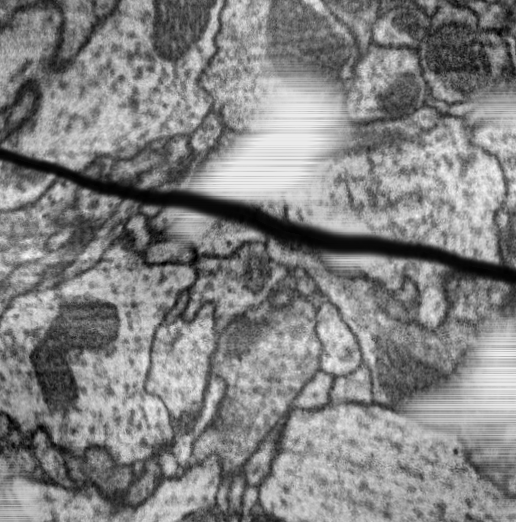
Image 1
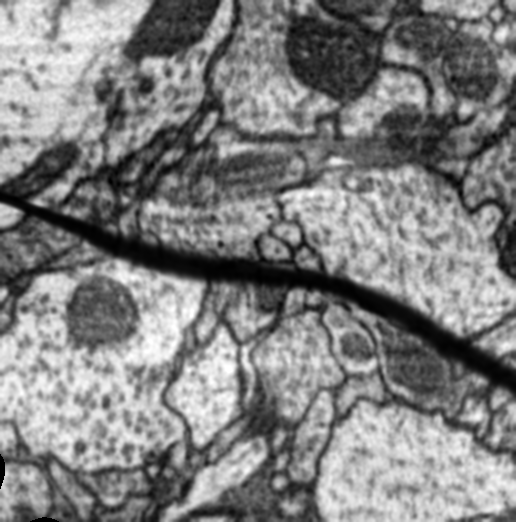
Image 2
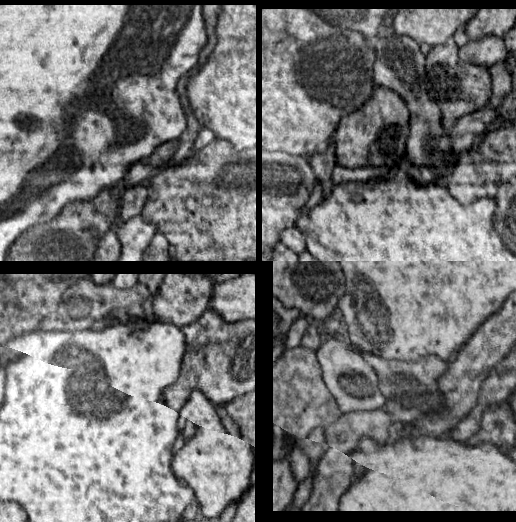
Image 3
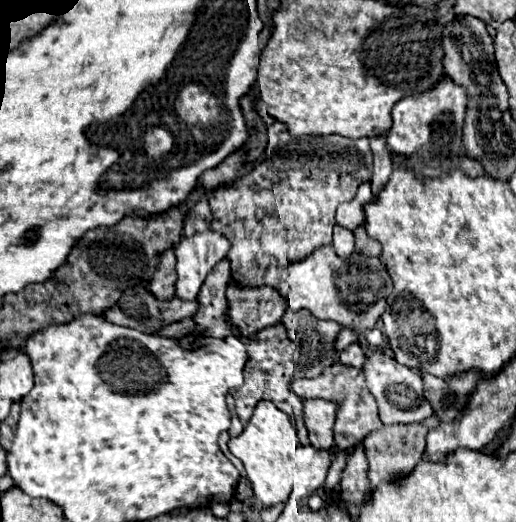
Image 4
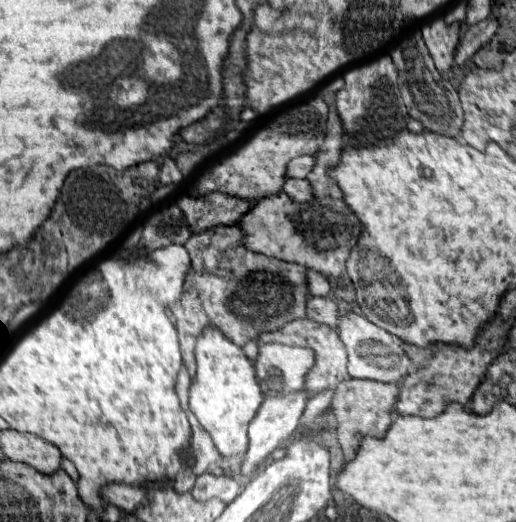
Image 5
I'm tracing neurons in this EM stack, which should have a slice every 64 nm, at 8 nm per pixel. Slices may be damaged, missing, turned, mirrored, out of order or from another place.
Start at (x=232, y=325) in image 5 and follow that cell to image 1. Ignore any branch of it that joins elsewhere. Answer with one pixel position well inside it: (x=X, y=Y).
(x=245, y=280)

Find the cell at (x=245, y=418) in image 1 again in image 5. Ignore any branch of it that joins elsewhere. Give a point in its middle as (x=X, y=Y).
(x=331, y=370)

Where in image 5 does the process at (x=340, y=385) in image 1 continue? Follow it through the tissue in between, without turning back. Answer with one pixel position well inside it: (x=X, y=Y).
(x=363, y=406)

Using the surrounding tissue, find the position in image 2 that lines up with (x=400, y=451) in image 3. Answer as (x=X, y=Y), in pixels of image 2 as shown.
(x=392, y=423)

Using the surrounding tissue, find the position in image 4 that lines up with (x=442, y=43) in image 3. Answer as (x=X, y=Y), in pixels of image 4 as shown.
(x=506, y=19)

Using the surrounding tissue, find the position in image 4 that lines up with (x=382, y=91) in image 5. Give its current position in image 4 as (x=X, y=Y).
(x=440, y=135)

